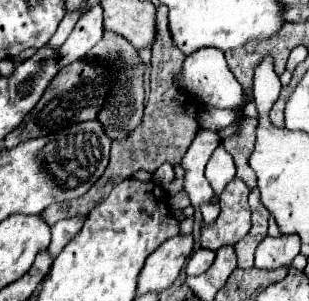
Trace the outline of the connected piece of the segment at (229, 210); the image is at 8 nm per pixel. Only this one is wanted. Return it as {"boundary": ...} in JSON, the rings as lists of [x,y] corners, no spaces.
{"boundary":[[[236,177],[226,185],[220,195],[220,215],[214,223],[202,223],[200,247],[218,251],[220,247],[234,245],[250,231],[250,207],[248,207],[250,189]]]}

